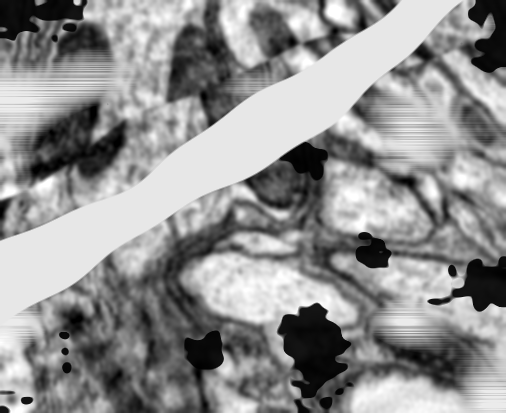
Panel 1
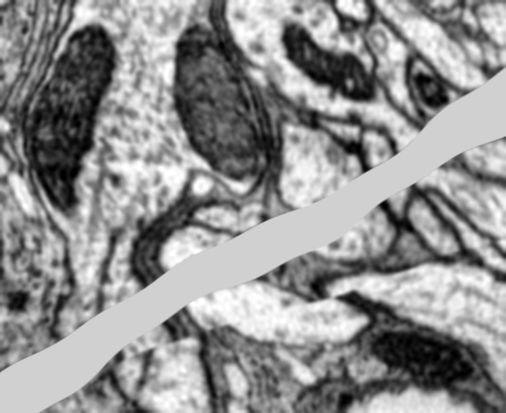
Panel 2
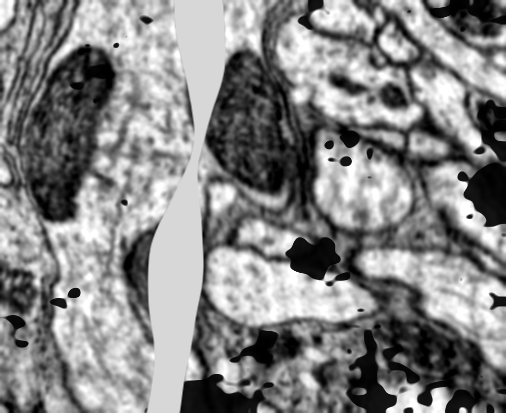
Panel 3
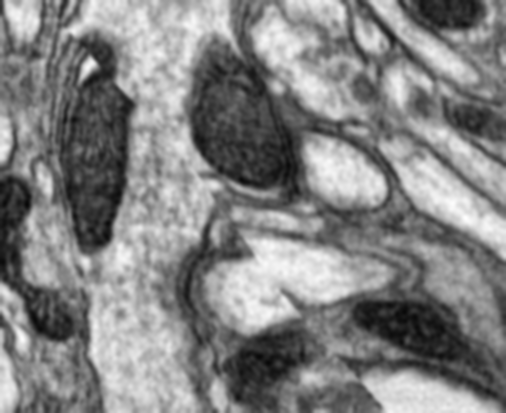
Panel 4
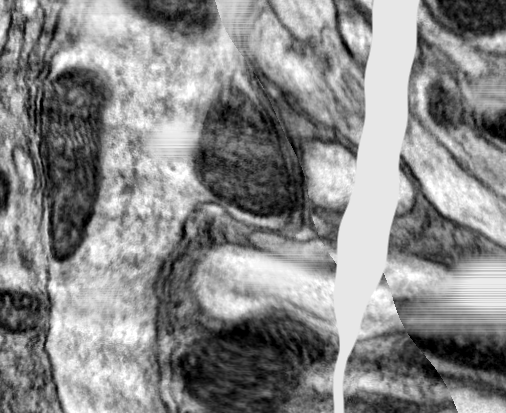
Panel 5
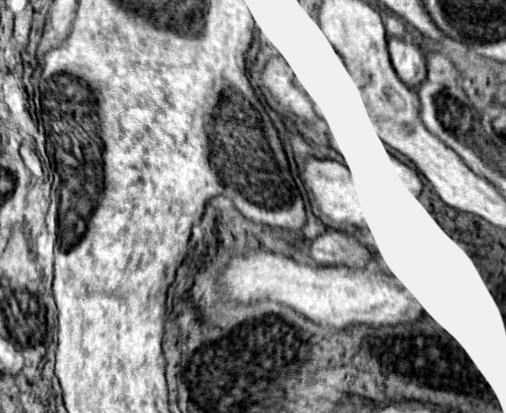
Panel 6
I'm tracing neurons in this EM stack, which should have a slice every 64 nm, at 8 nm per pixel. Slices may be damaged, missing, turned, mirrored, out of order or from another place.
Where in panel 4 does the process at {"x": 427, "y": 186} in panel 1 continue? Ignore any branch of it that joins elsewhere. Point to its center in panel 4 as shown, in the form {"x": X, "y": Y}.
{"x": 413, "y": 108}

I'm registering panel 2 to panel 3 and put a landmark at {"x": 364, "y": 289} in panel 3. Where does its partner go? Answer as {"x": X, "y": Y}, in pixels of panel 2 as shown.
{"x": 377, "y": 304}

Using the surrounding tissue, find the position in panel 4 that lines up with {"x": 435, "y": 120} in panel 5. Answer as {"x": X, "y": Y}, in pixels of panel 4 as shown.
{"x": 416, "y": 119}

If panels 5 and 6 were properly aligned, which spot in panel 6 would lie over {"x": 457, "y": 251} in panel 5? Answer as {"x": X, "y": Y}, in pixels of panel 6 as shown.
{"x": 457, "y": 233}

